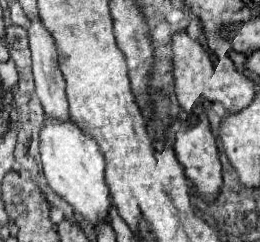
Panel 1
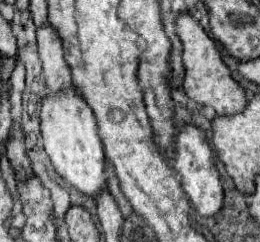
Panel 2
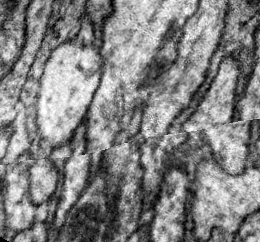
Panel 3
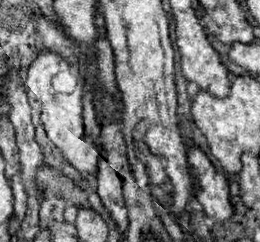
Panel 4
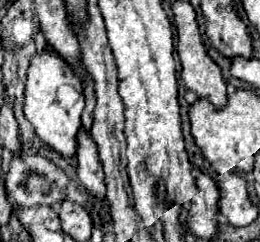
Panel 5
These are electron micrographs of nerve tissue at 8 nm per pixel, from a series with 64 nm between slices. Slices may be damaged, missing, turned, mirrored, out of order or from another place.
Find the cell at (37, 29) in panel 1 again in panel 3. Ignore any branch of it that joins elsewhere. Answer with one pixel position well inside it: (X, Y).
(86, 36)

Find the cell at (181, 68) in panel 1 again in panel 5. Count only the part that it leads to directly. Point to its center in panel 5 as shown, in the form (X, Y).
(201, 75)

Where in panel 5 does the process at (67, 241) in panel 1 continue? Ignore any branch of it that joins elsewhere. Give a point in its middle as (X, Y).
(76, 223)

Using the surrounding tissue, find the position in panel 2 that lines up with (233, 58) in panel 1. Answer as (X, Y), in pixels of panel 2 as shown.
(228, 68)

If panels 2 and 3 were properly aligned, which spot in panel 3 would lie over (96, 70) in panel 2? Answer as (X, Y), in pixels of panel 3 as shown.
(119, 60)

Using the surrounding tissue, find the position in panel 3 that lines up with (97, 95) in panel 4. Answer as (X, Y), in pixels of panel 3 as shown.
(108, 98)

